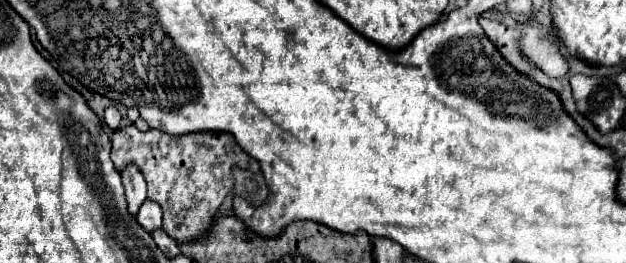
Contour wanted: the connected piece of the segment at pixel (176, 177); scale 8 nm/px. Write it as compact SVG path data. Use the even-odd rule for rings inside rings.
M134 125L112 133L112 161L116 169L122 169L128 163L138 165L148 183L148 199L158 203L164 211L162 229L176 241L198 239L210 229L214 213L230 193L230 169L234 165L252 173L260 171L260 163L252 159L228 133L200 131L186 135L160 135L156 129L138 131Z

